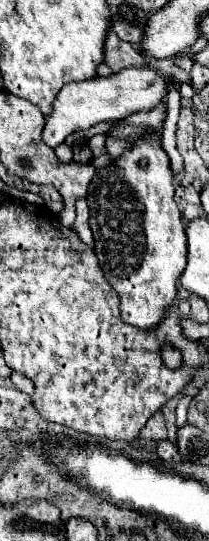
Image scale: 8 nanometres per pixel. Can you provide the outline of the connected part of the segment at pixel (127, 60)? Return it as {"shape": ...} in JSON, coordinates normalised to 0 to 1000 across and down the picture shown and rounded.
{"shape":[[[526,57],[507,68],[507,120],[565,135],[603,124],[699,124],[699,113],[622,79],[584,76],[545,57]]]}

